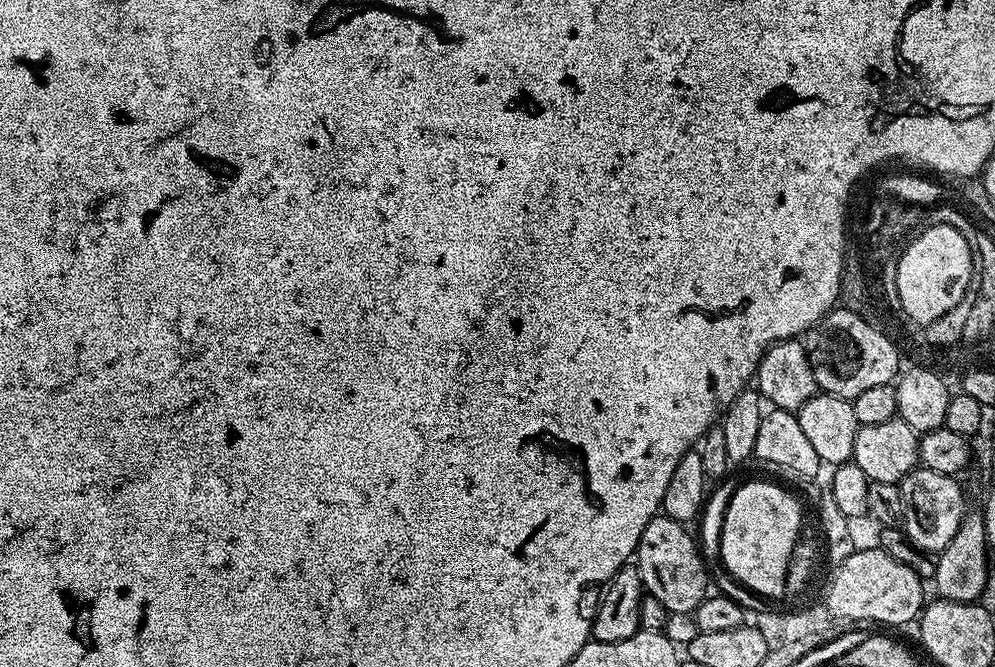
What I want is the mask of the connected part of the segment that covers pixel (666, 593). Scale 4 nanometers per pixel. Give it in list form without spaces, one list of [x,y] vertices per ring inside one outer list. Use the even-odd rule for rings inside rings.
[[[658,514],[647,523],[639,538],[639,546],[634,553],[634,562],[643,580],[645,591],[661,602],[669,613],[695,613],[698,605],[705,599],[710,590],[710,574],[701,556],[695,537],[690,536],[688,528],[670,517]]]

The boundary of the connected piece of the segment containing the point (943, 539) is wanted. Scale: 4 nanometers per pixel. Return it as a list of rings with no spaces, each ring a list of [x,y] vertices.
[[[923,466],[917,467],[904,475],[900,481],[902,494],[902,525],[906,540],[916,549],[923,552],[938,554],[958,534],[958,526],[962,526],[966,515],[964,509],[964,492],[960,489],[956,476],[938,474]]]

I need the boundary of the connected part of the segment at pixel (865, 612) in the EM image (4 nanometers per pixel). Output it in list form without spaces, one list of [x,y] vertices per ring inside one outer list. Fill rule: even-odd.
[[[883,549],[853,552],[836,569],[828,584],[826,607],[841,621],[873,620],[876,624],[908,624],[925,607],[925,581],[910,566],[893,558]]]

